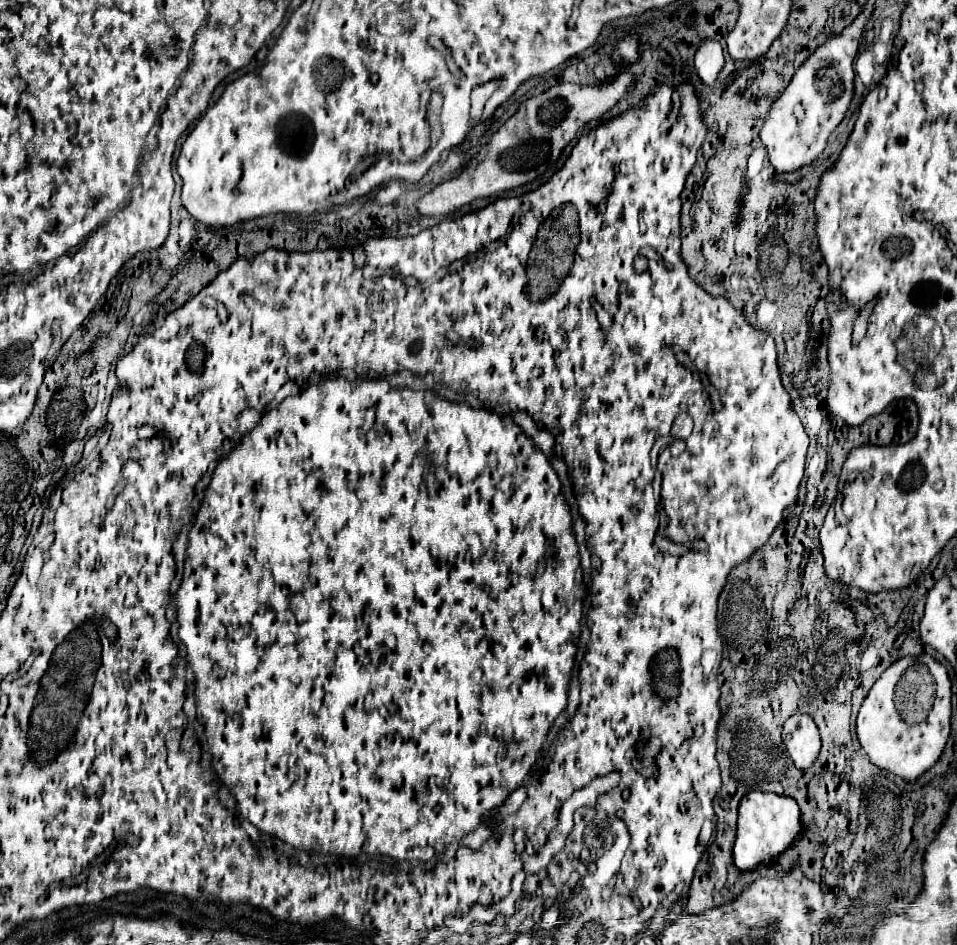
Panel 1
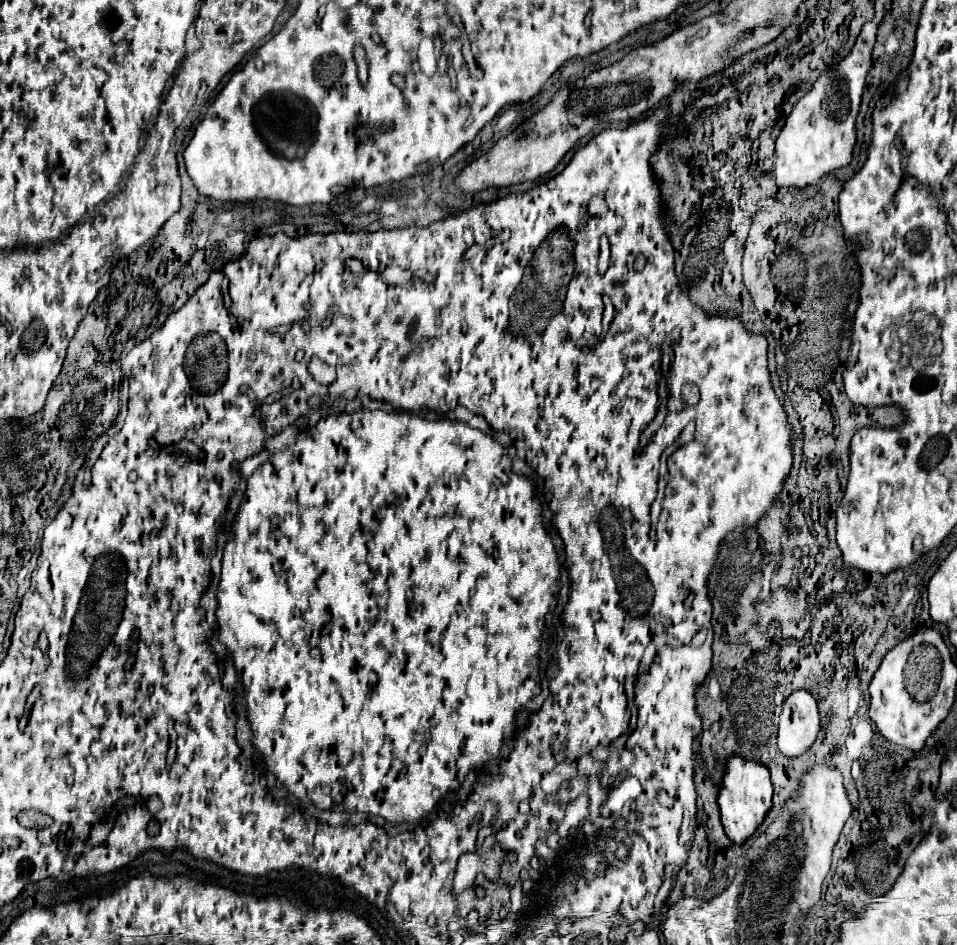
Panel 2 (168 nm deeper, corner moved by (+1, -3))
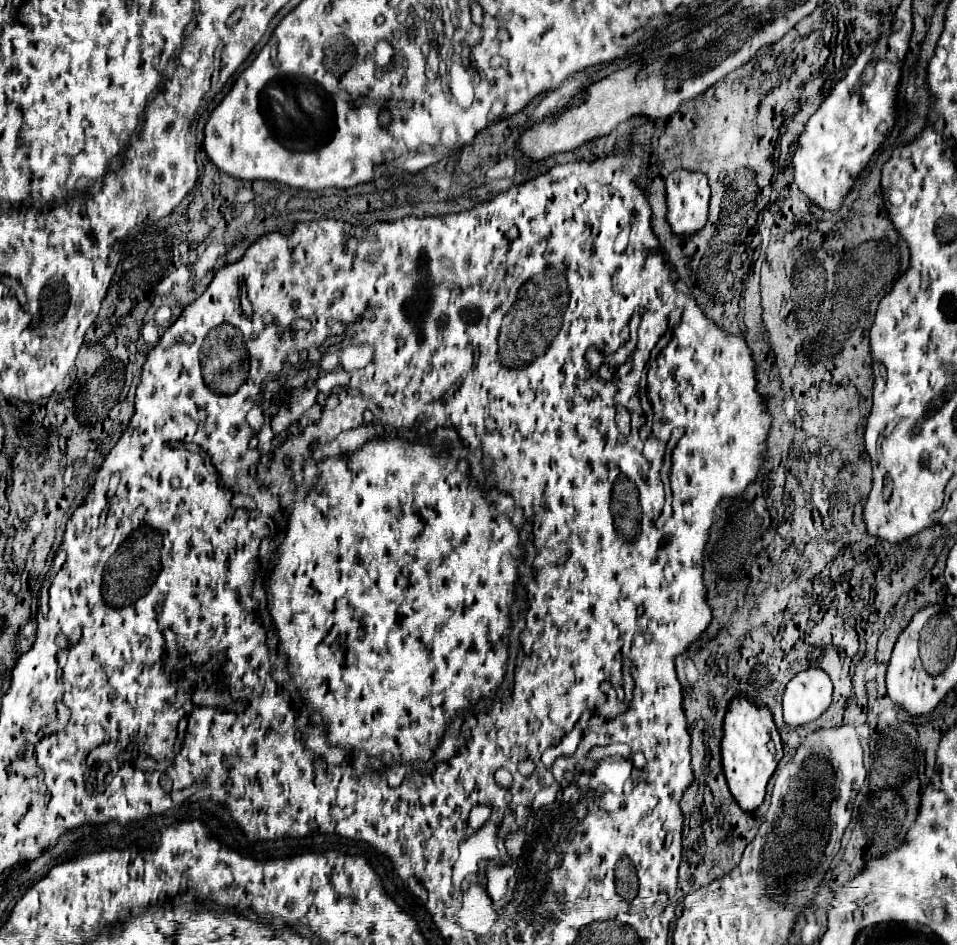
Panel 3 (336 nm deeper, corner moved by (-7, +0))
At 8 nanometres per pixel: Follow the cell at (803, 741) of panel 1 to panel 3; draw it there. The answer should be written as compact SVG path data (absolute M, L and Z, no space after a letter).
M806 669L794 675L784 691L784 721L788 727L804 727L816 721L832 703L832 683L822 669Z

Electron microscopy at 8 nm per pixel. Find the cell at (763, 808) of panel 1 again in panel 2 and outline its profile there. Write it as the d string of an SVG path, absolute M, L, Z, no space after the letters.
M730 756L722 772L722 782L718 790L718 806L722 812L722 824L728 838L736 844L744 844L744 840L756 832L766 812L772 808L772 782L770 782L768 766L758 760Z

